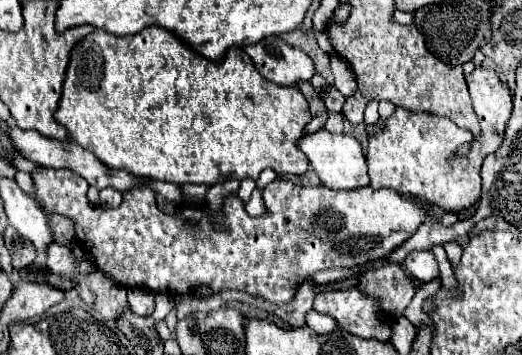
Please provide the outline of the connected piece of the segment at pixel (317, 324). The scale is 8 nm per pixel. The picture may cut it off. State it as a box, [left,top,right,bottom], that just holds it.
[306,310,338,334]

